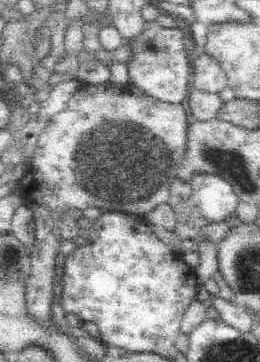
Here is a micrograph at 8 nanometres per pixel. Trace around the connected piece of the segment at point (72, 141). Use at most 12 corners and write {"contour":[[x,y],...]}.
{"contour":[[79,83],[24,176],[24,309],[52,326],[60,217],[170,198],[181,104]]}

